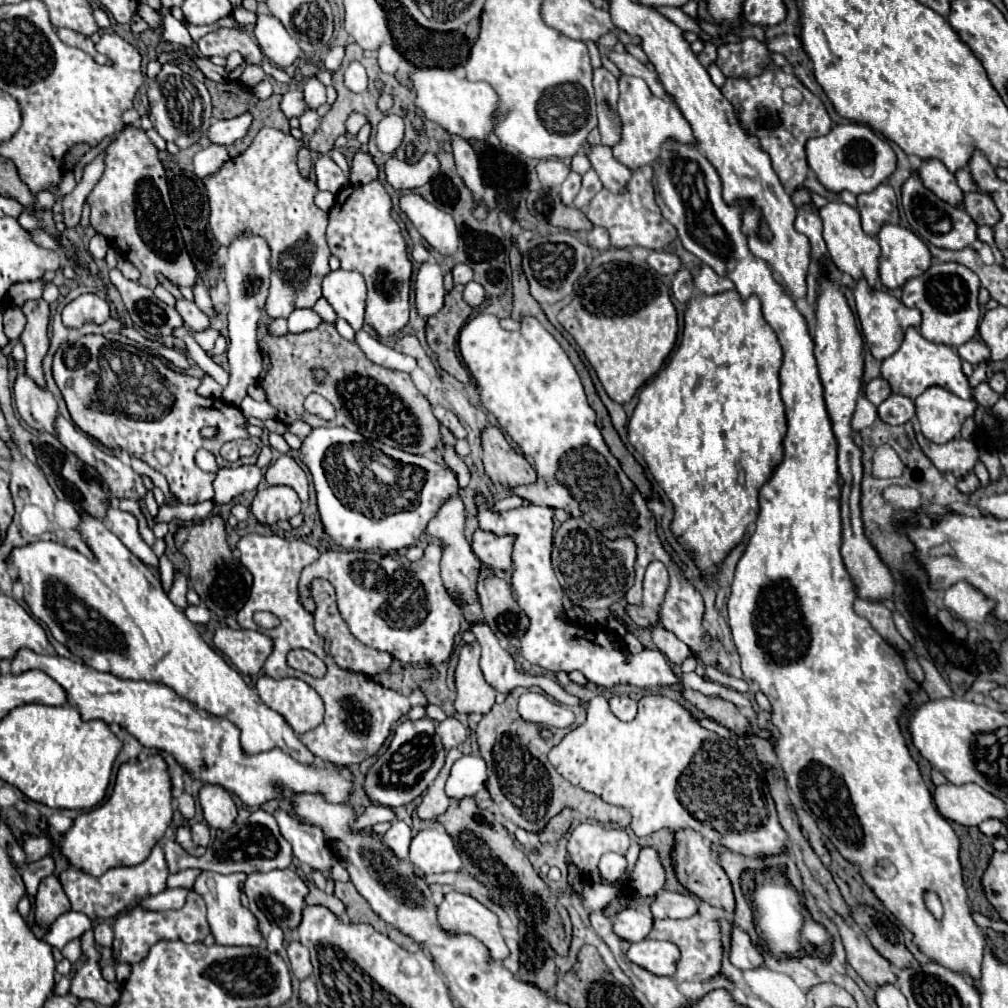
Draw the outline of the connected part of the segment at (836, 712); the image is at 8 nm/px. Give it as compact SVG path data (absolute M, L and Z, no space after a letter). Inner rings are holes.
M665 140L659 158L653 162L653 172L657 206L675 226L685 250L713 268L715 274L725 274L735 284L741 300L747 300L751 294L759 296L763 316L775 330L783 348L781 398L787 414L787 436L783 440L785 458L775 468L771 480L761 488L761 512L747 550L737 564L727 608L733 642L741 656L741 670L745 678L757 682L759 690L773 704L773 724L779 730L773 748L785 772L787 788L793 800L817 820L833 846L849 862L861 868L863 880L885 908L913 932L915 944L941 966L977 978L985 952L985 936L969 914L959 864L959 838L949 820L939 814L897 722L897 716L909 704L909 690L917 688L917 684L909 678L901 652L887 644L877 630L853 610L857 598L855 586L841 558L837 440L825 410L823 386L813 352L815 344L807 330L807 322L797 310L793 296L775 280L765 260L749 252L741 220L743 212L753 202L739 200L727 204L721 196L721 178L717 170L695 144ZM921 888L933 888L941 896L945 908L941 920L929 916L921 900Z

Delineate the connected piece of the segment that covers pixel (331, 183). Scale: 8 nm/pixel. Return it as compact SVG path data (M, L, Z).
M323 154L315 162L315 174L317 174L317 188L319 190L329 190L337 194L341 188L349 184L349 178L343 174L343 170L331 160L329 154Z

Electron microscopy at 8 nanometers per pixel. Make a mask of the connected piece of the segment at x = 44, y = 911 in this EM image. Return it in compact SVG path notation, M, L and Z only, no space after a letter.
M47 876L39 884L39 892L35 896L35 924L41 928L49 928L61 914L69 912L69 898L57 876Z

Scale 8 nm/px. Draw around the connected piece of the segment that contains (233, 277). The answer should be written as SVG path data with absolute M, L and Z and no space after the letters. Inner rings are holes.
M237 236L227 252L225 282L229 288L229 386L223 390L223 400L239 406L247 396L247 386L257 384L261 374L261 350L257 344L257 326L269 292L269 248L259 236Z

